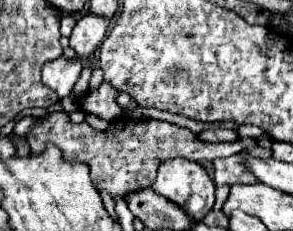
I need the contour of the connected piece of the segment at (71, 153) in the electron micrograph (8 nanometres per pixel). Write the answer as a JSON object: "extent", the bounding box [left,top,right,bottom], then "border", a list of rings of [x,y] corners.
{"extent":[26,112,246,196],"border":[[[54,112],[36,122],[36,126],[26,136],[30,148],[34,154],[42,152],[44,144],[56,144],[62,148],[64,156],[72,162],[84,162],[90,166],[92,182],[98,190],[106,190],[112,196],[126,196],[128,192],[136,192],[140,188],[146,188],[154,182],[154,174],[160,162],[168,158],[186,158],[192,162],[200,160],[216,160],[226,158],[232,154],[238,154],[246,148],[244,140],[238,140],[234,144],[206,144],[196,140],[196,134],[188,128],[180,128],[168,122],[144,118],[116,118],[110,122],[110,126],[104,132],[98,132],[90,128],[86,122],[74,124],[70,122],[66,112]]]}

